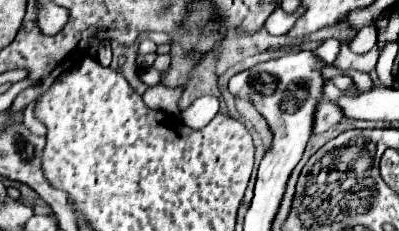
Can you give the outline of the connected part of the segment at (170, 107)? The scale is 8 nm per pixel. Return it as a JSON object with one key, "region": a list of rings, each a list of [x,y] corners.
{"region":[[[156,84],[156,86],[148,86],[144,92],[144,102],[154,108],[154,110],[162,110],[162,112],[170,112],[170,114],[178,114],[178,100],[182,96],[183,86],[175,88],[166,88],[164,84]]]}

